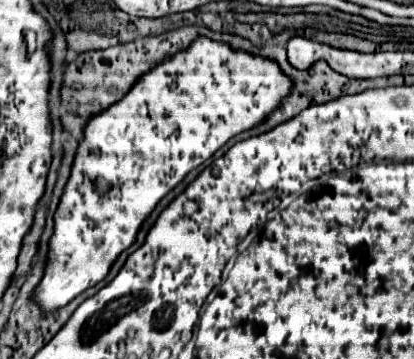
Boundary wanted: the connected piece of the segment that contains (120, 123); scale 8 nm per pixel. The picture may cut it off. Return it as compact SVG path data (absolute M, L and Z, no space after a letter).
M197 38L191 48L175 54L141 76L123 100L93 116L85 126L85 138L79 144L71 178L55 212L55 232L49 242L49 260L45 276L35 290L35 302L39 302L45 312L53 312L103 280L117 256L135 242L137 230L153 212L155 204L171 192L187 176L187 172L209 160L229 138L261 124L269 112L277 110L289 90L291 80L281 72L281 68L277 68L277 64L273 64L273 60L233 52L225 44L209 38Z

